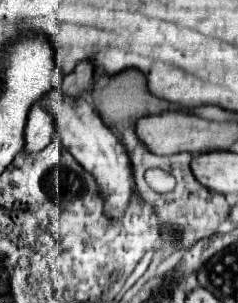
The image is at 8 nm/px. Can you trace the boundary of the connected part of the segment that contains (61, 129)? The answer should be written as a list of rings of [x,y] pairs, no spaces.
[[[51,90],[39,100],[53,116],[57,124],[57,134],[61,144],[71,152],[71,156],[95,178],[99,186],[99,196],[103,200],[103,216],[111,220],[121,220],[133,198],[133,166],[131,158],[121,144],[121,140],[103,124],[93,106],[83,98],[69,98],[61,90]]]

